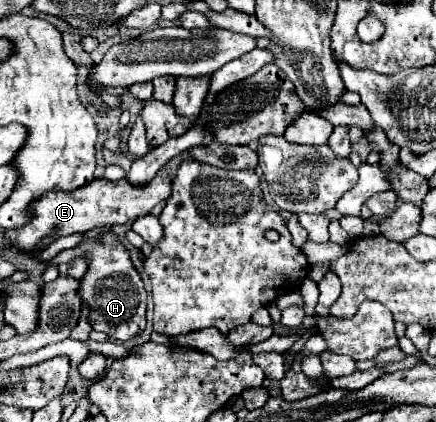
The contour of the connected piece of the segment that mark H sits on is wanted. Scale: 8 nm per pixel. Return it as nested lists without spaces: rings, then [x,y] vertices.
[[[106,230],[98,236],[82,240],[72,250],[62,250],[48,265],[70,262],[75,258],[86,258],[88,270],[82,276],[82,300],[90,306],[90,326],[98,332],[106,332],[114,340],[128,340],[140,332],[140,324],[146,324],[146,290],[144,282],[130,260],[130,250],[120,242],[118,234]]]

